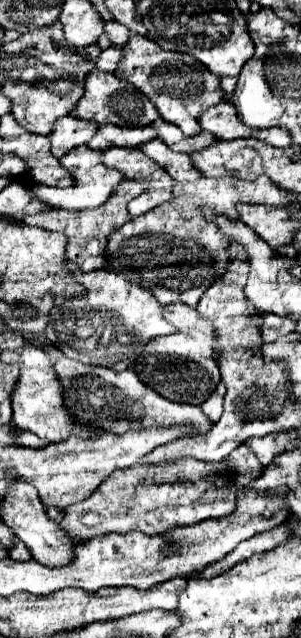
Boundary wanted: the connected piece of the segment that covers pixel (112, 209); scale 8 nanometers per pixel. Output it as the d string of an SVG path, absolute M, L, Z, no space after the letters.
M121 180L119 186L115 188L115 192L111 194L111 198L99 206L97 210L79 210L79 212L71 212L71 210L43 210L35 216L25 216L23 224L33 224L51 232L61 232L67 236L67 246L65 246L65 258L71 262L77 262L77 266L81 270L93 270L93 268L103 268L105 266L105 258L103 258L103 250L107 244L109 234L119 228L121 224L125 224L127 220L131 220L129 212L127 212L127 202L129 198L133 198L133 194L141 194L141 190L145 190L143 182L137 180Z

